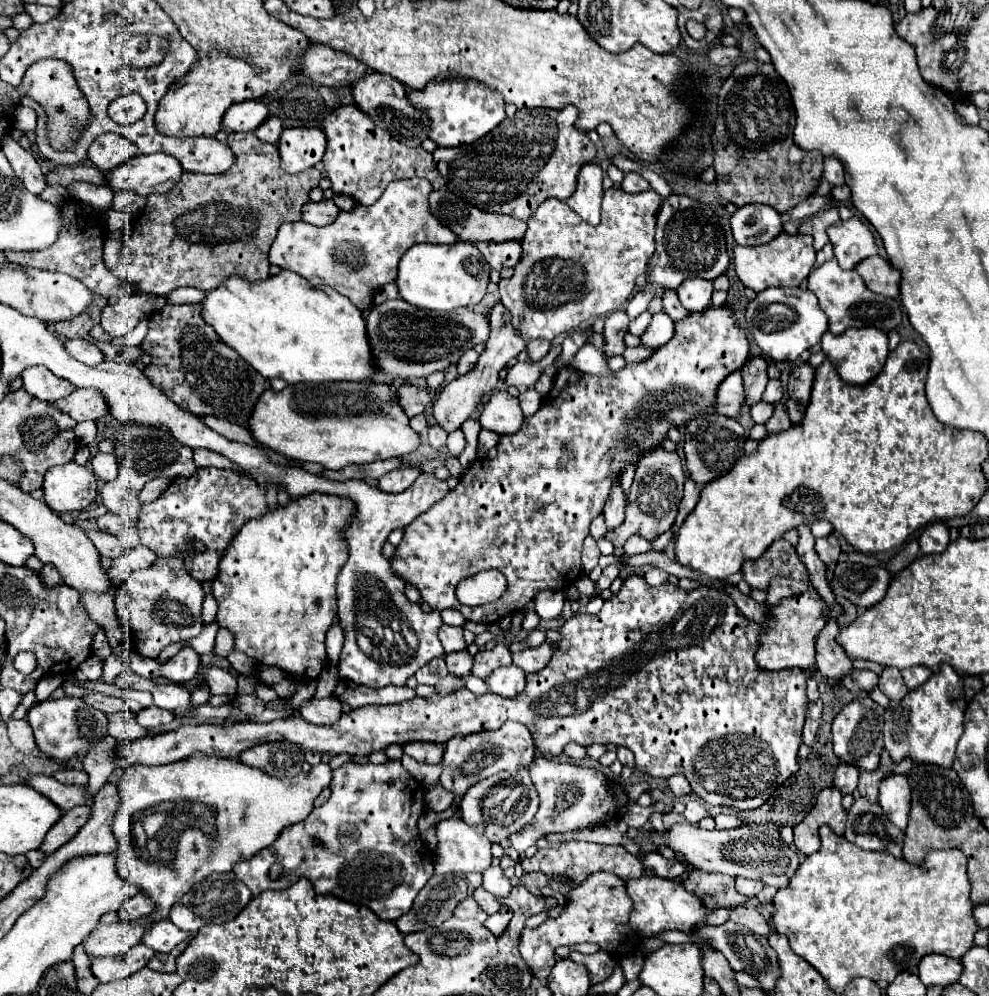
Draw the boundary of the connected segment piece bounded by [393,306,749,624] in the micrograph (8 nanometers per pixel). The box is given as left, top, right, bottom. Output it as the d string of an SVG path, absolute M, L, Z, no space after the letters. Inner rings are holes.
M719 306L719 308L705 310L701 314L691 314L683 322L677 322L675 324L675 336L665 346L661 346L649 360L645 360L641 364L627 364L621 372L615 372L613 376L593 376L593 374L587 374L587 372L579 372L579 370L575 370L571 366L561 368L557 372L557 376L555 376L555 382L553 382L551 392L545 396L545 400L541 404L541 408L533 416L525 418L525 422L523 422L523 426L521 426L519 432L515 432L513 436L503 436L501 438L501 442L497 446L497 458L493 458L493 460L491 458L479 458L479 460L475 460L463 472L463 476L459 478L457 488L453 488L443 500L439 500L437 504L433 504L425 514L417 516L405 528L405 536L403 536L403 540L397 546L397 552L393 556L393 570L399 576L403 576L407 582L415 584L419 588L423 600L433 610L455 608L467 620L481 622L481 624L495 624L503 616L513 614L517 610L523 610L543 590L559 590L559 592L567 590L581 576L581 558L579 558L581 556L581 546L583 546L583 540L589 534L591 520L603 512L605 500L609 496L609 480L613 480L613 476L617 476L621 470L625 470L625 466L629 462L635 462L639 456L643 456L643 452L647 452L649 448L657 448L659 446L659 440L667 434L669 426L685 424L685 420L691 420L693 416L701 416L701 412L715 412L715 408L713 408L713 392L717 390L717 384L721 384L721 380L729 372L739 370L747 362L747 356L749 356L749 340L747 340L745 332L735 324L735 318L733 318L731 310ZM487 568L497 568L499 572L503 572L503 576L507 578L507 592L499 600L495 600L491 604L485 604L485 606L475 606L473 608L473 606L459 604L457 598L455 598L455 584L459 580L463 580L463 578L467 578L471 574L477 574L481 570L487 570Z

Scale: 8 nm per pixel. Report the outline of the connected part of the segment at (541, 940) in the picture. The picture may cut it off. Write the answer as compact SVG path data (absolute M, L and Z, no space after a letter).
M525 872L519 882L525 888L545 888L551 886L553 882L565 886L567 892L567 902L563 906L563 912L557 918L547 918L539 928L525 928L519 938L519 952L523 960L529 964L531 972L545 980L551 972L551 968L557 962L557 948L559 946L577 946L583 942L593 942L601 950L621 956L627 954L635 944L637 936L633 936L629 928L629 912L633 910L633 902L629 894L625 892L625 882L609 872L595 872L593 876L587 876L585 882L573 884L573 880L565 874L545 874L545 872Z

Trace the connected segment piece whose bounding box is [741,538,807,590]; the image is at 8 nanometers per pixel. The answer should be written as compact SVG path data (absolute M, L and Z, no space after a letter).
M783 538L775 540L757 560L745 560L741 566L741 574L751 588L759 590L767 588L771 576L807 578L805 566L801 564L795 548Z

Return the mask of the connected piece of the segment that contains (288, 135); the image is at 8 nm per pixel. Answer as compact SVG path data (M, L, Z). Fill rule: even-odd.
M285 128L279 138L281 168L297 174L315 166L325 154L325 134L321 128Z

